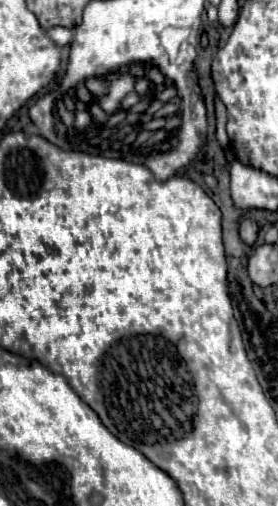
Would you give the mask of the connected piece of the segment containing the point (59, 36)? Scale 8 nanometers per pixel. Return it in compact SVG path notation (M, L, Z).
M61 25L47 29L47 35L49 35L49 37L51 37L59 47L69 45L69 43L73 41L73 31L71 31L71 29L67 29L67 27L61 27Z

